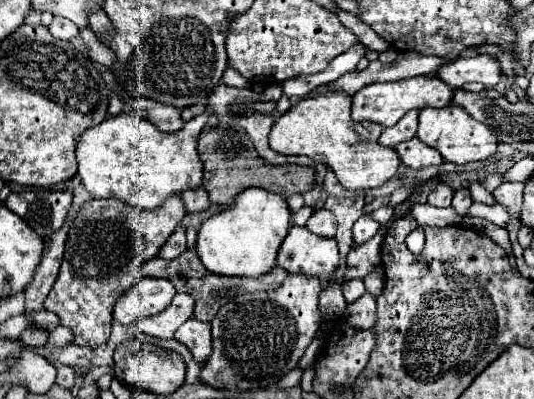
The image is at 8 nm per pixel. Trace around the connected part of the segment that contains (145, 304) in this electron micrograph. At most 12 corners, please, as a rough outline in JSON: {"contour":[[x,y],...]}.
{"contour":[[140,277],[114,305],[124,325],[164,311],[172,281]]}

